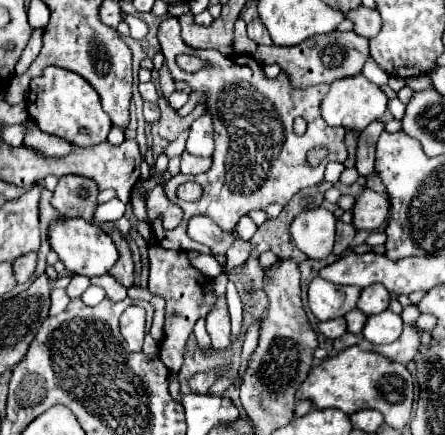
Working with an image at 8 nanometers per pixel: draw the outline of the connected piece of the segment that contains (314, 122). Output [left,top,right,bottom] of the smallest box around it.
[151,18,347,254]

